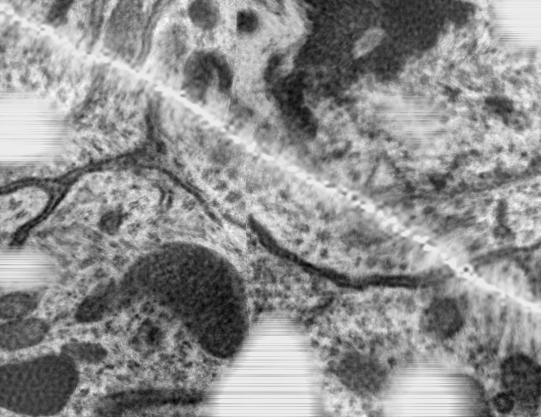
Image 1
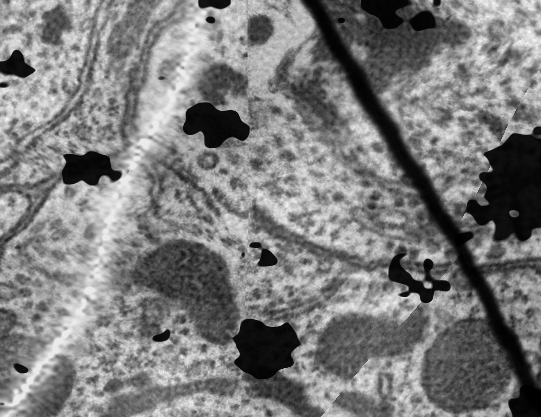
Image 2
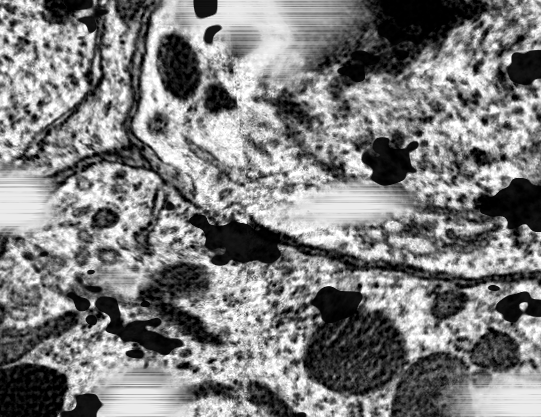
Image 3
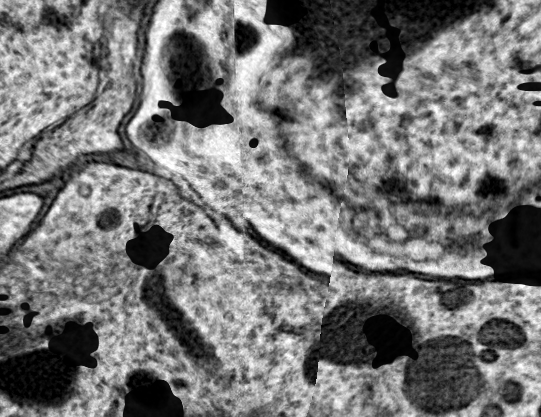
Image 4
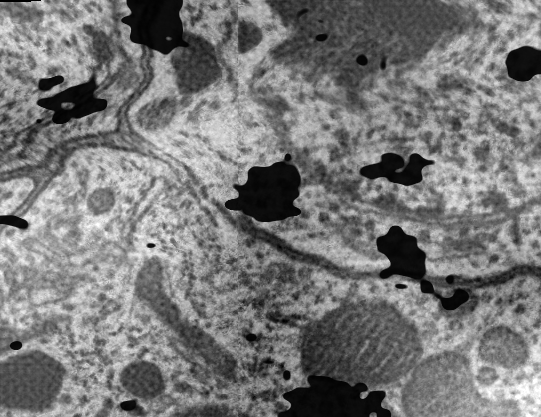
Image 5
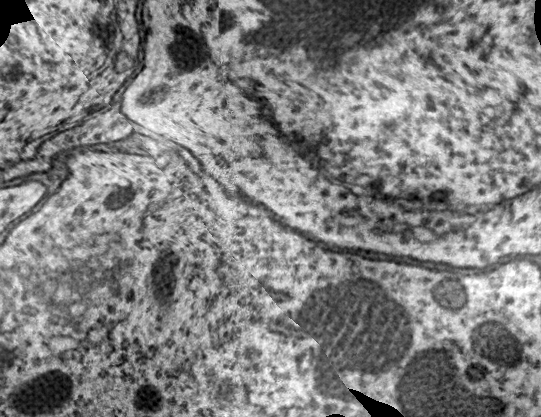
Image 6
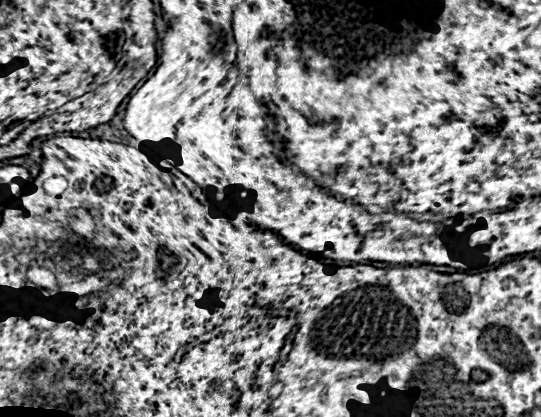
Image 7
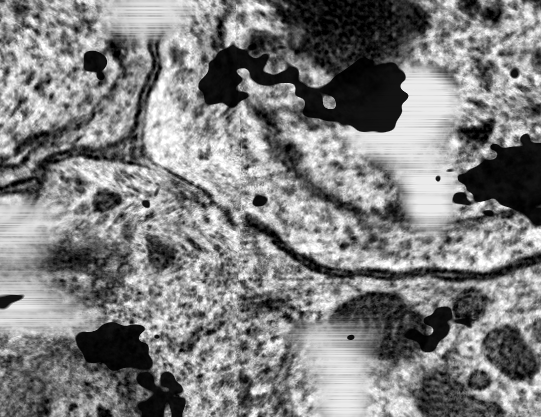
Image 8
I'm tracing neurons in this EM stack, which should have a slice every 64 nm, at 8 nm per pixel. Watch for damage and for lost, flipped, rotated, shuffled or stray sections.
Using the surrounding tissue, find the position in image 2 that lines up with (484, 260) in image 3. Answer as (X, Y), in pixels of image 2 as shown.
(480, 251)

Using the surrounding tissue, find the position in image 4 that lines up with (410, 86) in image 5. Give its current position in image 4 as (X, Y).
(413, 67)

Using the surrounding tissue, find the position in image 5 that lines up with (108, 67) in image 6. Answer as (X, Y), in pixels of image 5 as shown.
(115, 83)

